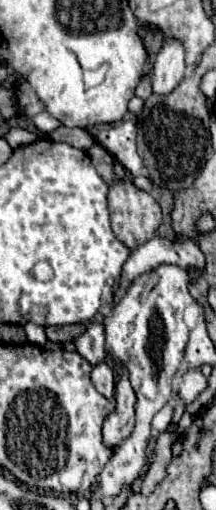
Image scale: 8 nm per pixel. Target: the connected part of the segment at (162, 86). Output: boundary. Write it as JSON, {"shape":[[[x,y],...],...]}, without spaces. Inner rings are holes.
{"shape":[[[169,41],[159,51],[153,73],[151,73],[151,85],[153,93],[167,95],[171,93],[185,77],[185,61],[183,61],[183,47],[177,41]]]}

